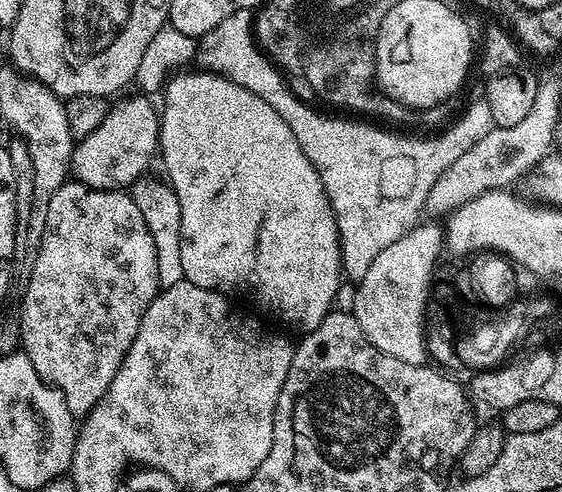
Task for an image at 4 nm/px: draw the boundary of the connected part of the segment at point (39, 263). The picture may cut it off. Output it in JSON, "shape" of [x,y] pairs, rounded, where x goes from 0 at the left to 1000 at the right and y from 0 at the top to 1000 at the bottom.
{"shape":[[[125,364],[85,413],[78,478],[55,539],[53,573],[39,604],[37,707],[82,780],[110,797],[132,850],[151,850],[206,770],[206,754],[214,754],[242,673],[249,673],[253,642],[285,593],[270,470],[263,470],[263,453],[256,453],[256,437],[249,437],[249,421],[230,390],[160,384]]]}

